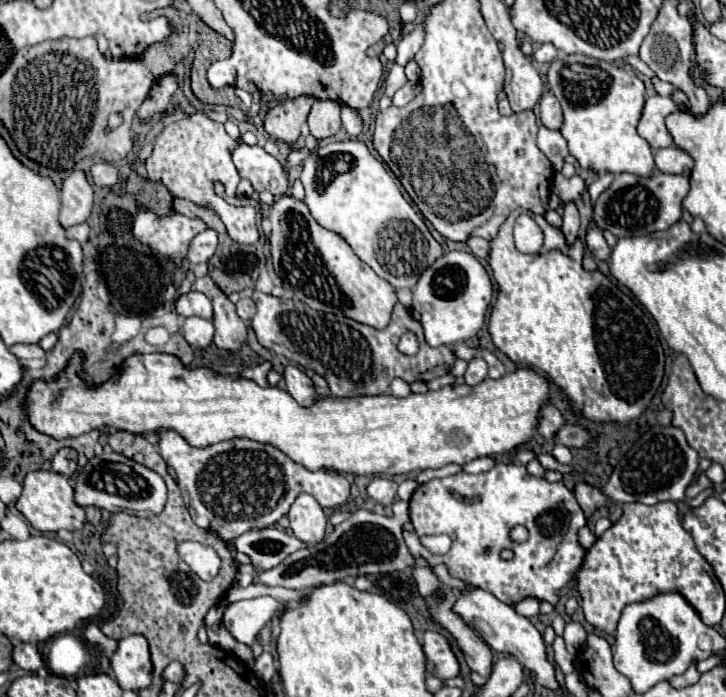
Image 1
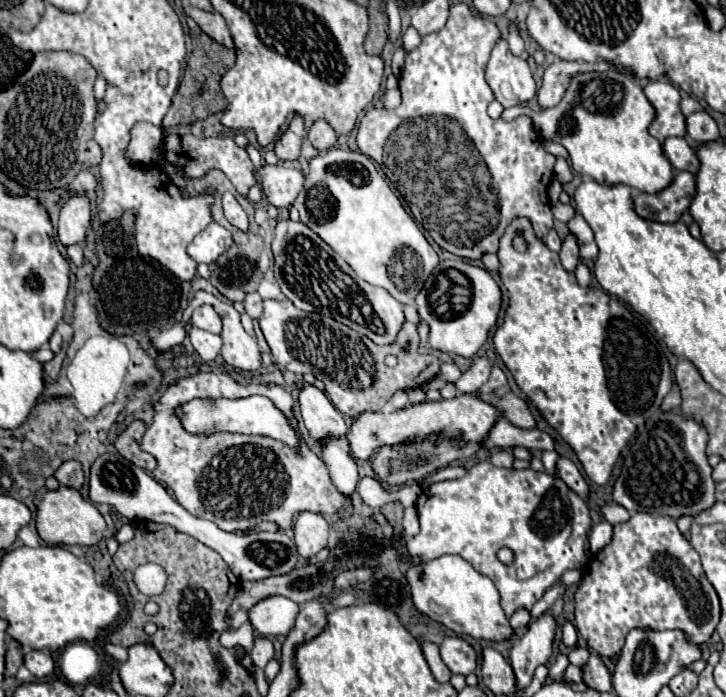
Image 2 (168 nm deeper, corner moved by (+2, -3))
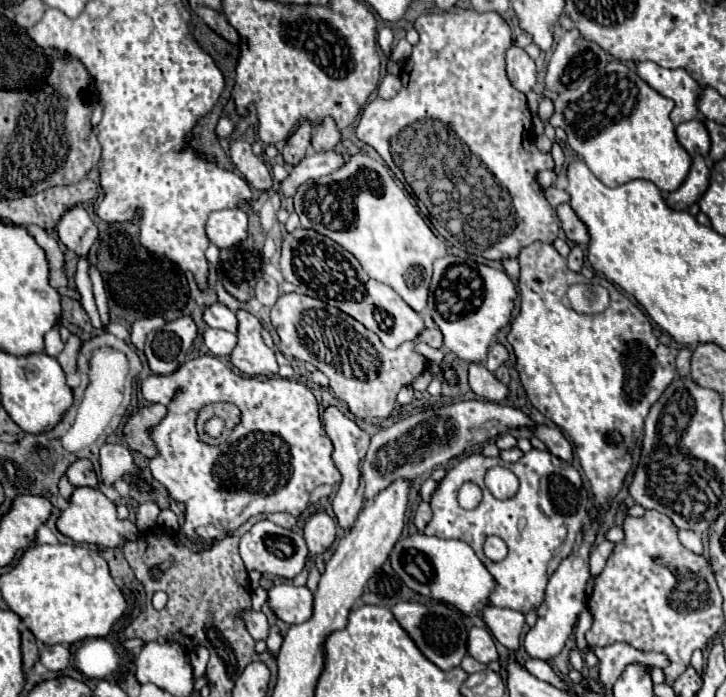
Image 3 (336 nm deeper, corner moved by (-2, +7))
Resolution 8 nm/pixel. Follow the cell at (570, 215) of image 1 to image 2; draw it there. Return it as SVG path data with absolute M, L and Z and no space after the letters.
M568 234L568 238L562 242L560 260L562 260L562 266L564 266L568 272L574 272L576 266L578 266L578 262L580 262L578 244L576 244L576 238L574 238L572 234Z

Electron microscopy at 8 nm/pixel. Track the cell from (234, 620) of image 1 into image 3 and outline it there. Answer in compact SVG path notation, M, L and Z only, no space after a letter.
M276 584L268 590L270 610L286 624L302 624L312 616L312 594L306 586Z

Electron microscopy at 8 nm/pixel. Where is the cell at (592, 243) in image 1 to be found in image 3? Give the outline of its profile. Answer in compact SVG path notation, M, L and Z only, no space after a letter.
M560 204L556 206L556 212L558 212L558 218L560 218L560 224L568 236L568 240L576 242L578 246L586 248L588 242L590 242L590 234L588 234L588 228L586 224L578 218L578 214L572 210L570 204Z

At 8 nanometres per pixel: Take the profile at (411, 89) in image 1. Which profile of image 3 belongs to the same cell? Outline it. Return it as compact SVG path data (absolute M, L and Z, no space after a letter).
M386 74L386 78L378 86L378 96L384 98L384 100L390 100L398 92L400 92L400 78L398 76L392 76L392 74Z

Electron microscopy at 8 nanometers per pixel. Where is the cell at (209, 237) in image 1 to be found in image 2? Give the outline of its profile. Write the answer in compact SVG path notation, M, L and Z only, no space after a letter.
M212 222L208 228L204 228L188 246L188 254L196 262L214 262L220 254L224 254L234 244L232 232L224 226Z

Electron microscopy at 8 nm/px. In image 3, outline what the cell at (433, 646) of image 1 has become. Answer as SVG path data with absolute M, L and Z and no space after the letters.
M470 628L468 630L466 650L468 650L468 656L472 656L474 660L478 660L482 664L498 660L494 638L490 636L490 632L486 628Z

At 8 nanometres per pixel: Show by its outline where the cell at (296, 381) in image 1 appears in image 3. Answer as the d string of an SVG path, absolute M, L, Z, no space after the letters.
M326 406L324 408L324 412L322 412L322 424L324 424L326 436L330 438L330 442L334 446L332 460L336 464L336 468L340 470L340 474L342 474L342 482L340 482L338 494L336 494L336 498L332 502L332 508L334 508L334 514L338 518L338 524L344 530L348 530L356 522L356 516L358 516L358 512L364 506L362 462L364 462L364 456L366 456L366 450L368 450L368 444L370 444L370 436L348 414L344 414L338 406Z

